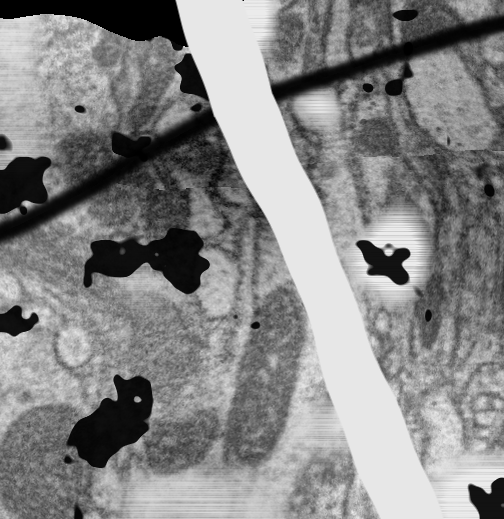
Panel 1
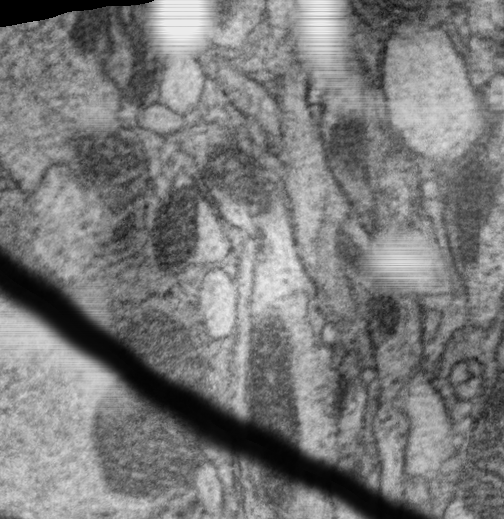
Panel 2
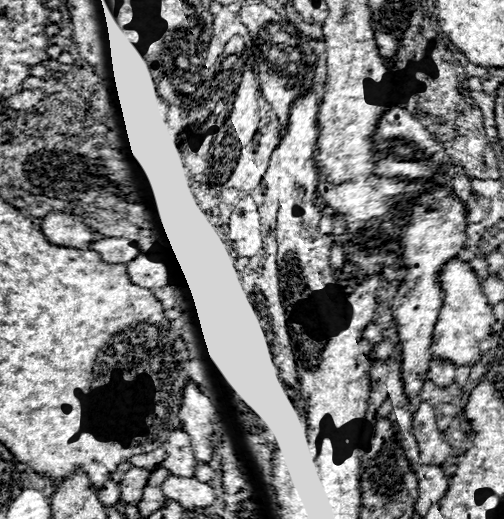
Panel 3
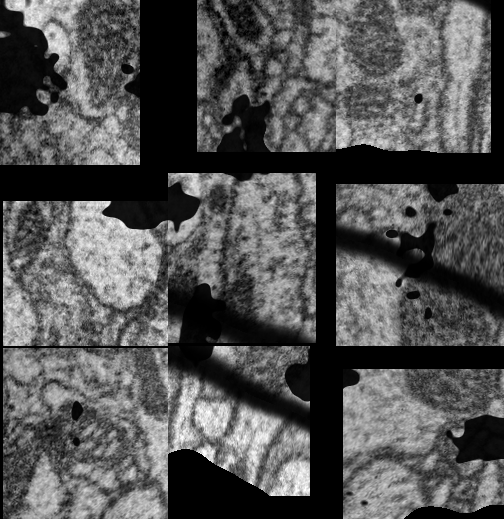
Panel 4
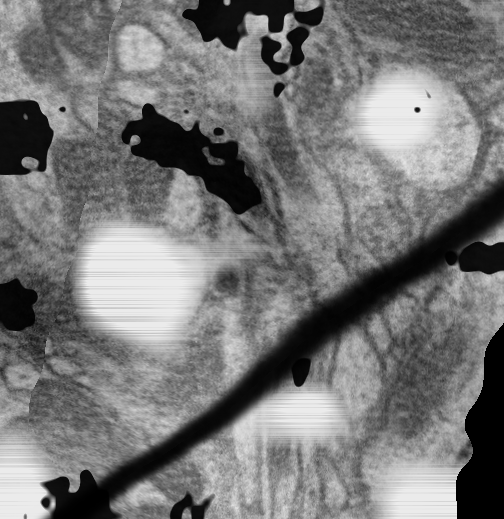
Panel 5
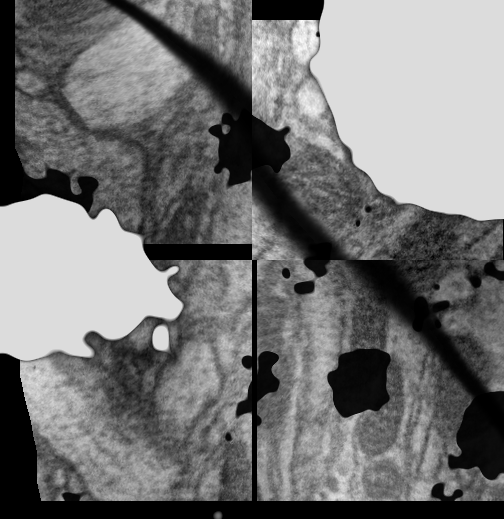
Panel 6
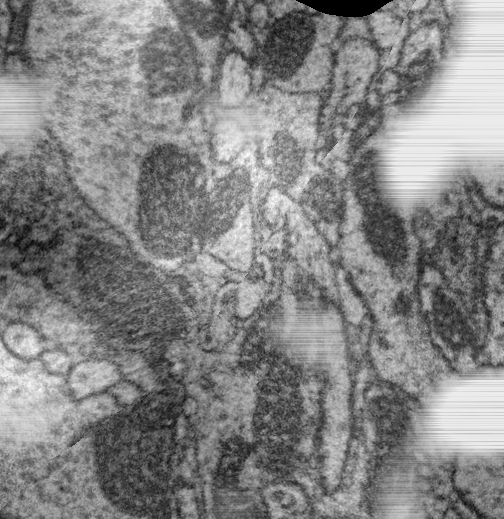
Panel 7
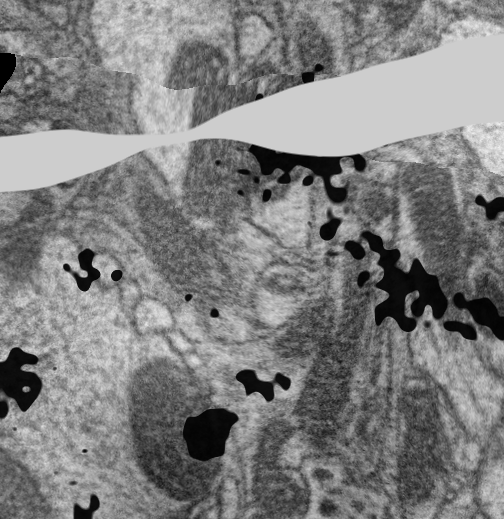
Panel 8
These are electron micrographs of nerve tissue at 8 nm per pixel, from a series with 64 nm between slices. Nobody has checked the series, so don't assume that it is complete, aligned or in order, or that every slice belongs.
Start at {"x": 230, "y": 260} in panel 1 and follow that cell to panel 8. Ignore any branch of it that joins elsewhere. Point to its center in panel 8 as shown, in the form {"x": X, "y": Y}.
{"x": 287, "y": 286}

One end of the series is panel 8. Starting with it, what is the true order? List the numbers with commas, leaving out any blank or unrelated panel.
8, 7, 6, 5, 4, 3, 2, 1

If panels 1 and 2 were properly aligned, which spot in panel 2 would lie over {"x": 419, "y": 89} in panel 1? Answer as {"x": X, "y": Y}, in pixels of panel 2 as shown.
{"x": 399, "y": 77}

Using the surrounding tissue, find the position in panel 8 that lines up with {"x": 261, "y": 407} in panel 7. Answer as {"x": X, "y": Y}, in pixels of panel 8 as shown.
{"x": 305, "y": 398}

